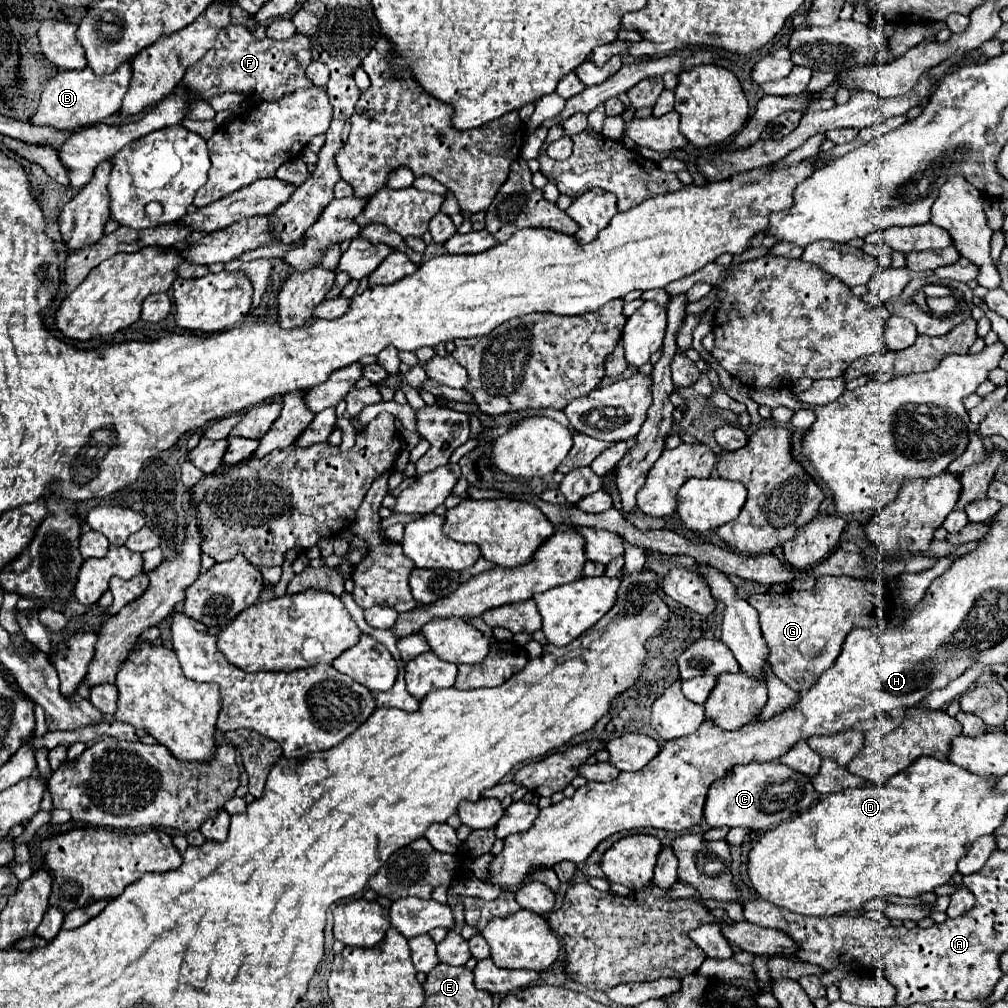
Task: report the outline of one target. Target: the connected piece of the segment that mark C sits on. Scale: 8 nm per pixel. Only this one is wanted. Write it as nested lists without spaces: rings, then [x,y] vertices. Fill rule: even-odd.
[[[772,761],[772,763],[750,763],[736,765],[728,771],[728,777],[710,785],[704,805],[704,823],[712,829],[716,827],[748,827],[752,831],[766,831],[768,827],[776,827],[794,815],[804,813],[814,803],[816,789],[808,781],[806,775],[792,771],[790,767]],[[788,783],[788,797],[772,795],[770,789],[774,785]]]

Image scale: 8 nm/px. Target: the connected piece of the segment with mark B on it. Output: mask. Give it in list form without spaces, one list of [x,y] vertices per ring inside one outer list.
[[[124,61],[124,65],[116,69],[116,73],[108,73],[108,75],[96,75],[88,67],[80,71],[62,71],[56,77],[52,77],[44,87],[38,113],[30,119],[30,123],[50,125],[54,129],[74,129],[82,125],[100,123],[120,111],[122,99],[130,85],[130,75],[132,75],[130,61]]]

